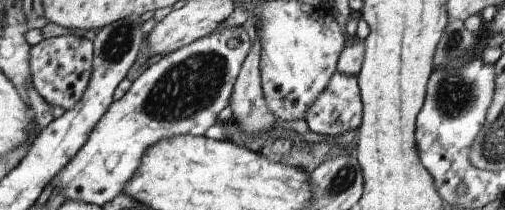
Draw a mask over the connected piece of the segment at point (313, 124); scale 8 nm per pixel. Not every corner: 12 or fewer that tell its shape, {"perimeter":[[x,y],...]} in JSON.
{"perimeter":[[337,72],[305,121],[312,132],[358,130],[359,77]]}

